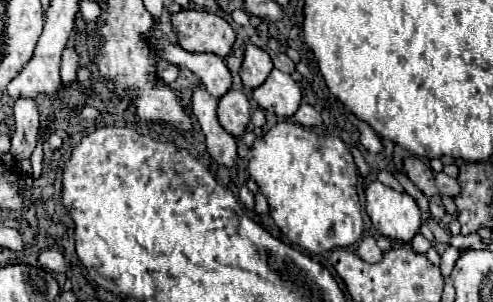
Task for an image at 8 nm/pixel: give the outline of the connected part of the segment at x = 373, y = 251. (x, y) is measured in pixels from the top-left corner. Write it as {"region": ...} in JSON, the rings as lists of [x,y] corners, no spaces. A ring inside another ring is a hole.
{"region":[[[365,236],[365,238],[361,240],[361,244],[359,244],[359,248],[357,248],[357,254],[359,254],[365,262],[369,262],[369,264],[379,262],[381,256],[383,256],[383,252],[379,250],[379,246],[377,246],[377,242],[375,242],[373,236]]]}

